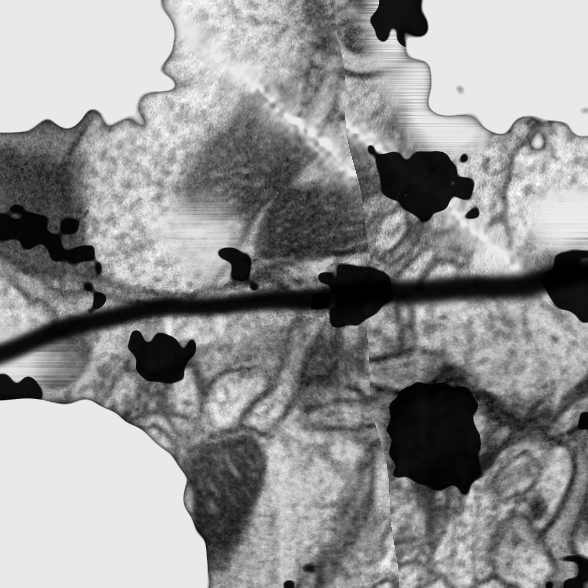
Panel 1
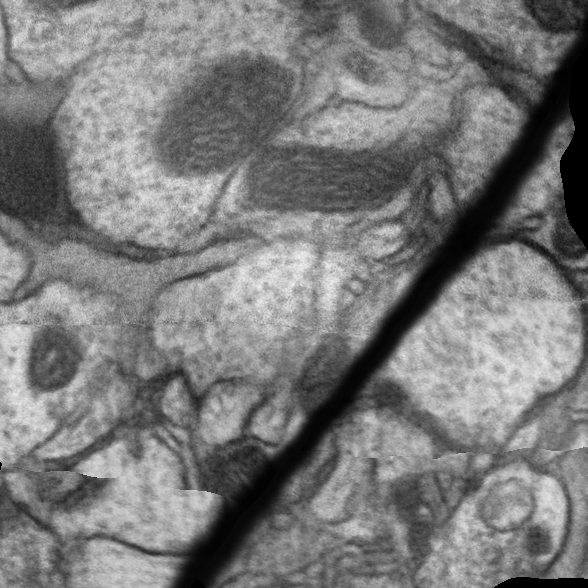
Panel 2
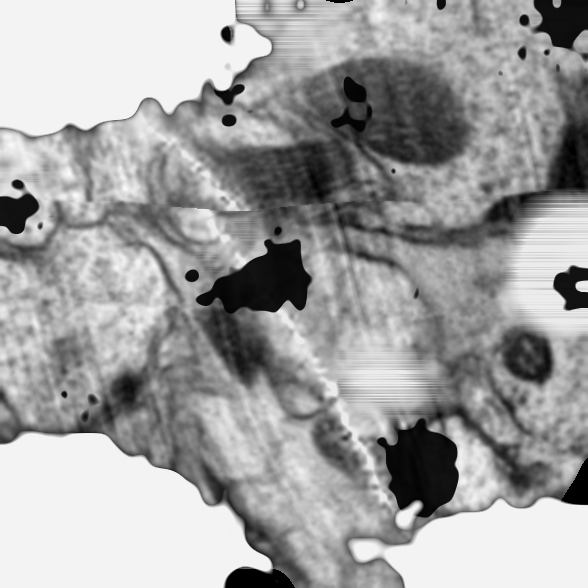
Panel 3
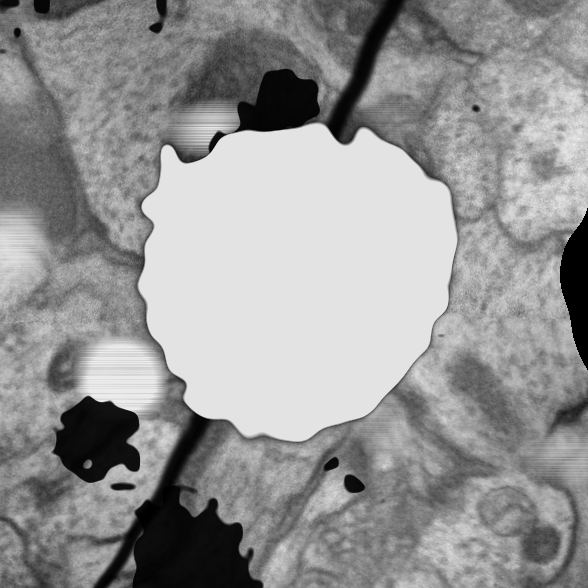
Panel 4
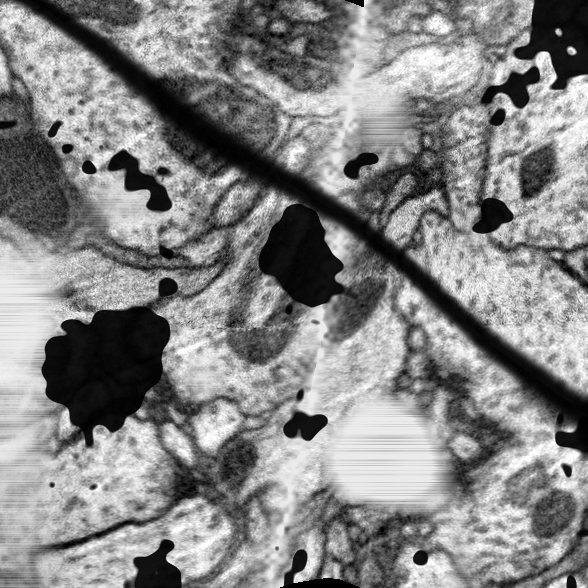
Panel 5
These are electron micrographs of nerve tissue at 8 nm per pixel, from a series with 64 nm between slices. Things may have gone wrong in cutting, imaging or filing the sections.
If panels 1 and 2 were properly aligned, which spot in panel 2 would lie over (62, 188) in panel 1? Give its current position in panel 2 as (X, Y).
(48, 139)

